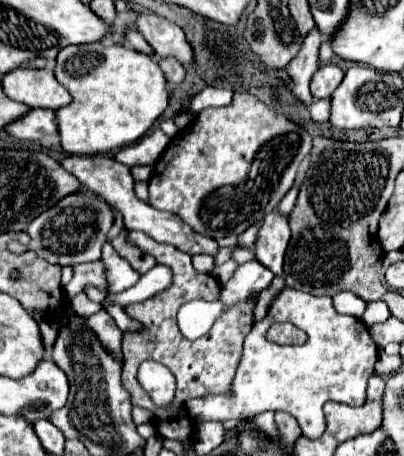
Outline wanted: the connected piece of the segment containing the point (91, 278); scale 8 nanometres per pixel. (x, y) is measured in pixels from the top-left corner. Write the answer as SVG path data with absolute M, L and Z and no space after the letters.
M102 260L74 266L74 278L72 278L72 282L64 288L68 300L72 300L78 292L84 292L88 286L94 286L94 288L98 288L98 290L102 290L102 292L108 292L106 266L102 264Z

